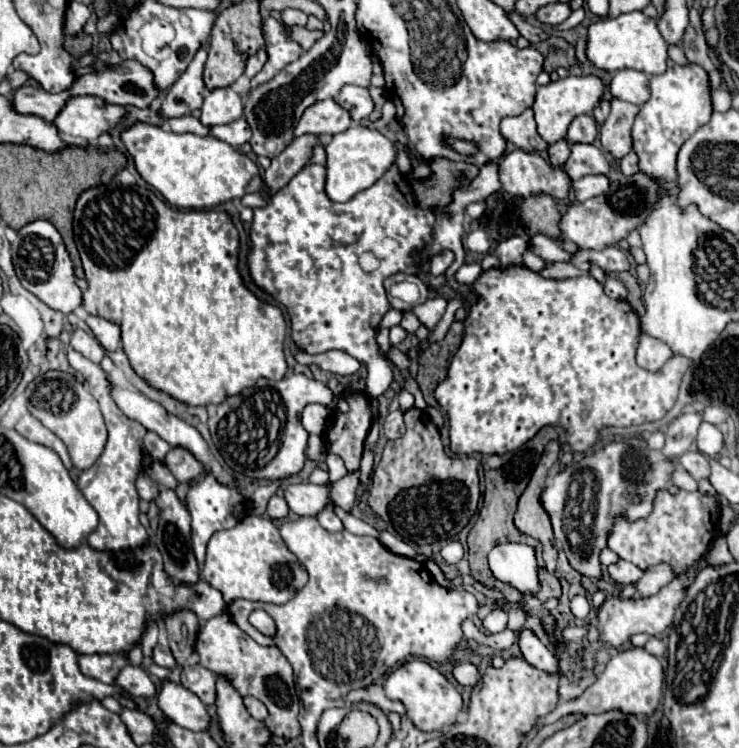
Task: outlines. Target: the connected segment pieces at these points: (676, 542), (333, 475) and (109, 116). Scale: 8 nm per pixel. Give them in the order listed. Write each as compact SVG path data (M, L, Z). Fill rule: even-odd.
M680 490L676 496L658 492L654 510L648 518L642 518L638 522L626 522L624 518L618 518L608 538L608 548L616 552L622 560L628 560L642 570L658 562L668 562L674 566L674 572L680 574L682 570L686 570L686 566L690 566L690 562L708 552L716 530L718 502L714 496L686 490Z
M330 454L326 456L326 466L328 466L328 474L330 474L330 482L334 484L336 480L344 478L346 476L346 466L342 462L342 458L338 458L336 454Z
M78 96L70 98L58 118L52 122L60 134L84 138L88 142L96 140L100 134L112 130L126 116L126 108L106 104L102 98Z

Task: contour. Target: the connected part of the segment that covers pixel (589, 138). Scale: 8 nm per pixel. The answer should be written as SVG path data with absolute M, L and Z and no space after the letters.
M588 114L574 118L570 128L568 128L568 140L572 144L592 144L596 140L596 134L598 134L596 122Z

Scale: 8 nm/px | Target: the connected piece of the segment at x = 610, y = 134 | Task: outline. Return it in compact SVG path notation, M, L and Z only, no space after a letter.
M612 98L610 104L612 104L610 116L600 126L600 142L606 152L610 152L620 160L632 150L630 130L640 108L630 102L622 102L618 98Z

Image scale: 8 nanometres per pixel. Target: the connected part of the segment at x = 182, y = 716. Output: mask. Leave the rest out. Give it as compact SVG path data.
M162 680L158 692L158 708L168 716L168 720L180 724L188 730L208 730L210 716L206 706L200 702L196 694L186 690L182 684L174 684L170 680Z

